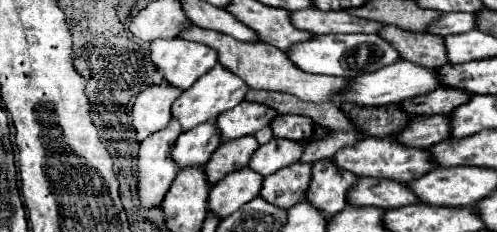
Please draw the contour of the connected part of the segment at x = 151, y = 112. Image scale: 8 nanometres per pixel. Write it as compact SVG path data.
M151 84L137 96L133 104L133 126L139 142L169 124L171 106L181 94L181 88L173 88L169 84Z

